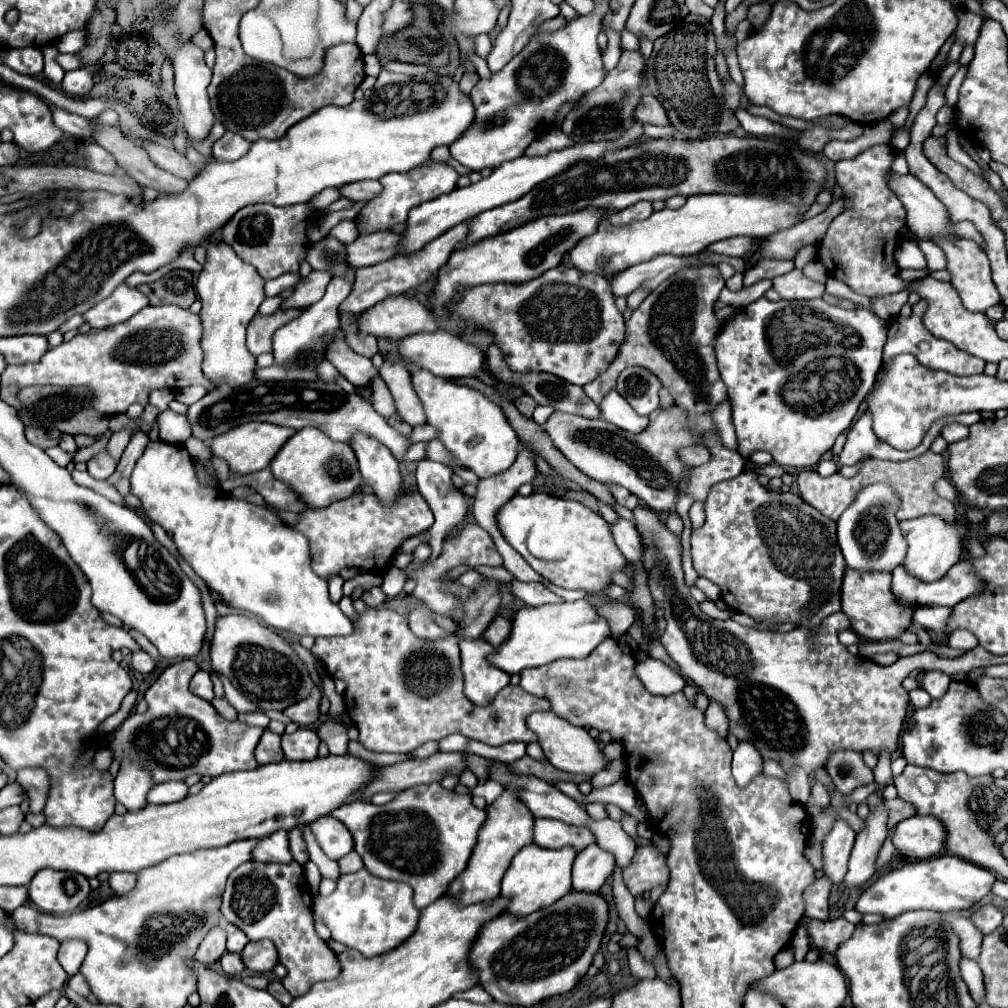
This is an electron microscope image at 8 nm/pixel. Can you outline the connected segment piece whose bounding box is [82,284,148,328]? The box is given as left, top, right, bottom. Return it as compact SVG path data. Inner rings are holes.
M120 284L112 292L112 296L92 306L88 312L82 314L82 318L92 328L108 328L132 318L144 306L148 306L148 298L142 292L138 292L136 288L130 288L128 284Z

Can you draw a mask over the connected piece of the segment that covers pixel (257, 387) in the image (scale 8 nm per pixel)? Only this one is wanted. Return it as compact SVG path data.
M256 378L244 388L214 388L202 400L192 404L186 416L192 424L192 436L200 440L212 440L238 424L256 420L286 424L294 430L316 426L332 440L344 444L350 444L354 434L362 432L384 444L398 462L402 462L406 450L410 448L410 440L394 430L386 418L372 408L370 400L364 400L358 394L346 394L338 384L328 382L270 382Z

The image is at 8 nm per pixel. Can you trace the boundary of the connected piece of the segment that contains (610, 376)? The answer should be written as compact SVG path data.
M702 266L702 268L684 268L676 276L664 280L648 298L632 312L626 322L626 340L614 358L614 362L590 384L584 386L584 392L600 404L606 392L616 388L618 374L626 366L642 366L654 372L664 388L672 394L674 404L686 412L688 430L700 438L700 442L712 452L710 462L696 466L688 472L688 484L684 494L692 496L694 502L704 502L708 488L716 482L738 476L744 470L746 460L736 452L726 448L716 434L716 424L712 420L712 412L726 400L726 384L720 378L714 356L714 340L722 328L718 322L712 304L718 300L720 290L724 288L724 280L718 272L718 266Z

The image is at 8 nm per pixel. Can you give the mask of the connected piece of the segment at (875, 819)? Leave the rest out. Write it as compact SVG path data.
M880 802L878 812L868 816L864 830L856 836L850 862L848 862L848 874L844 876L840 888L858 888L874 876L876 856L880 852L882 842L888 836L886 820L888 820L888 810L884 802Z

